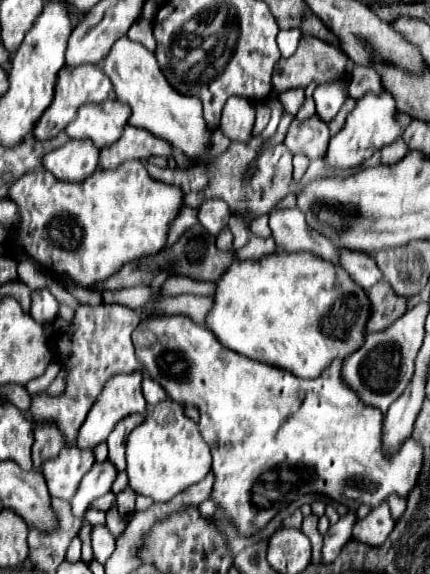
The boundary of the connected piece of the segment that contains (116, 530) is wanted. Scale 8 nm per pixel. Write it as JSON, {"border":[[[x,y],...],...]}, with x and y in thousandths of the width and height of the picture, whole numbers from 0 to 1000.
{"border":[[[263,887],[263,890],[253,890],[249,894],[249,922],[258,925],[258,932],[272,939],[286,925],[291,925],[291,918],[295,918],[295,908],[291,904],[281,904],[281,897],[272,894],[272,887]]]}

